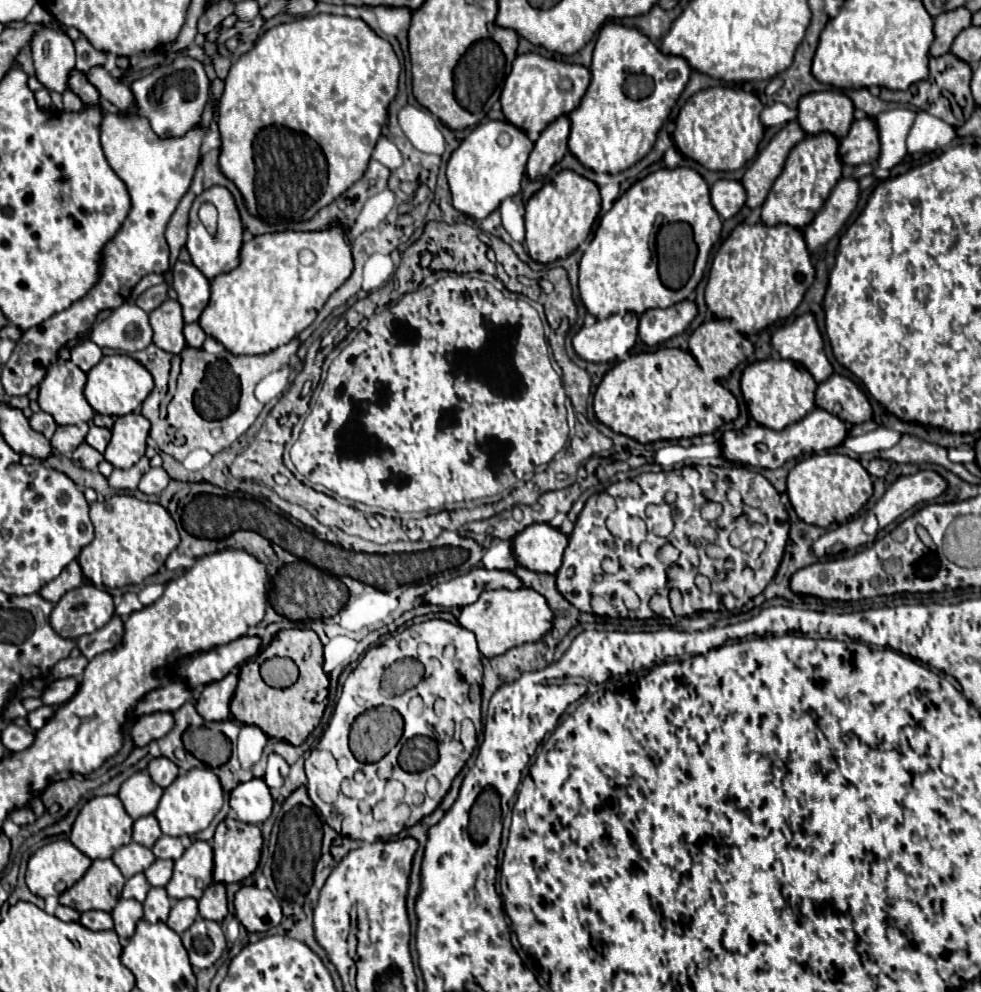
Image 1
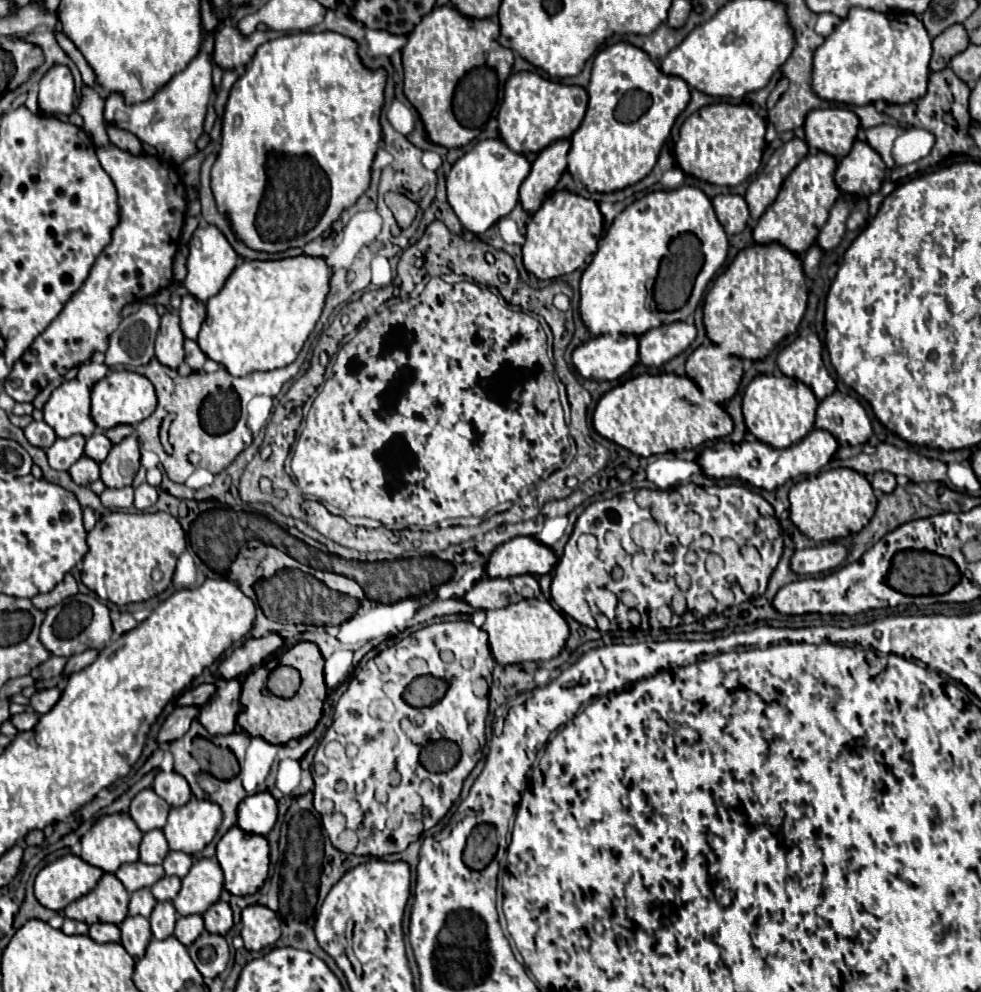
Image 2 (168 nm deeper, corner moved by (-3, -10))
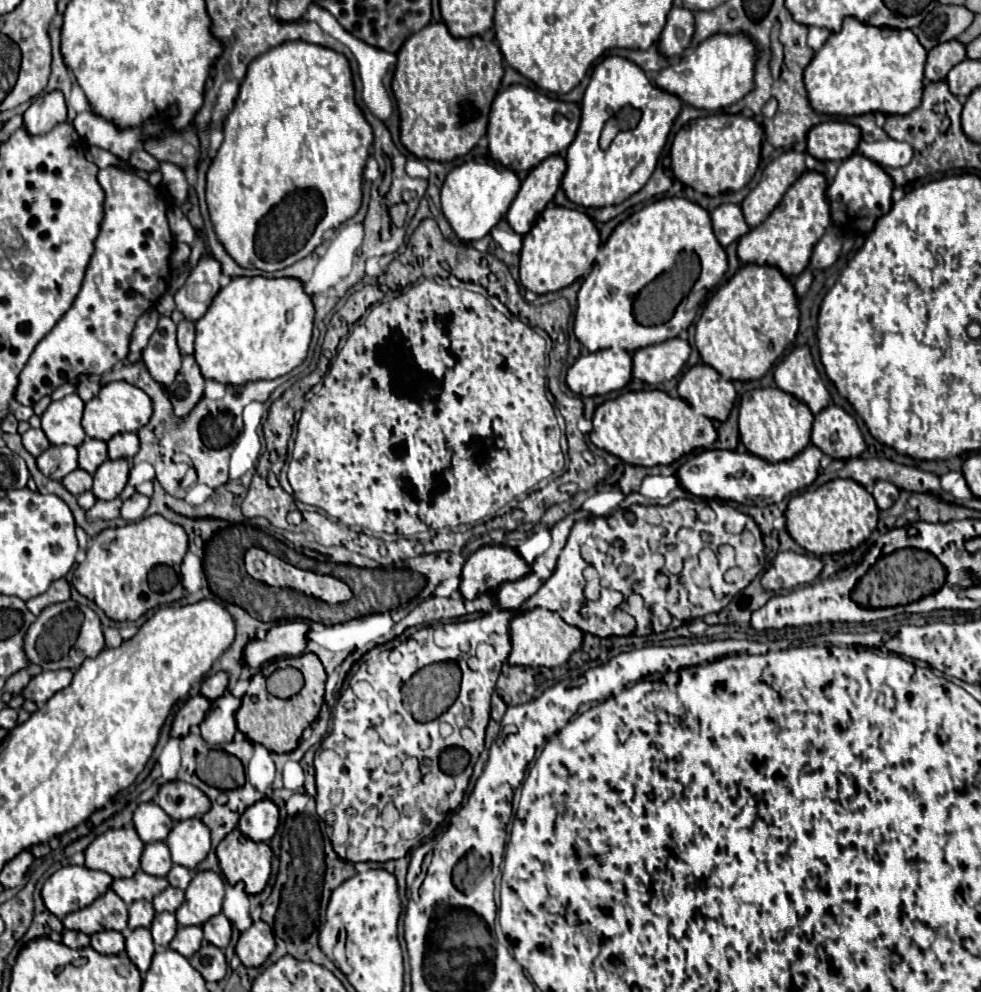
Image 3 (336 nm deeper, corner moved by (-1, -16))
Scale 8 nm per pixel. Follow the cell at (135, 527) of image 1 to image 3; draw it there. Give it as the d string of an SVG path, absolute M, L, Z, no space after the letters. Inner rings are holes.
M160 514L128 522L120 528L106 528L92 538L90 548L86 552L86 560L74 570L72 586L82 596L96 602L96 606L100 606L110 620L138 620L148 610L170 605L183 596L180 564L186 550L188 536L182 526L172 524Z

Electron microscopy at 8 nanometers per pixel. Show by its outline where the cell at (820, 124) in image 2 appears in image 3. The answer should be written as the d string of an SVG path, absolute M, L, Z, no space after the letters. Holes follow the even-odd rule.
M828 120L822 124L816 124L808 132L808 154L816 160L846 160L856 152L856 146L860 142L858 126L850 122L838 122Z

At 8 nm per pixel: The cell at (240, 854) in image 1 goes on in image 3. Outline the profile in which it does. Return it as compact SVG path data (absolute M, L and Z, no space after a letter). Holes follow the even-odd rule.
M234 828L216 848L218 854L218 862L222 868L224 878L228 880L230 886L234 886L236 882L244 882L246 884L246 894L260 894L270 878L270 862L272 862L272 850L266 842L254 842L248 836L244 836L238 828Z

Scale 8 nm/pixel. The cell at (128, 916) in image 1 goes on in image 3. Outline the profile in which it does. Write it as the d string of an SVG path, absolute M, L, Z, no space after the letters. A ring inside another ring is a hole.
M136 928L134 932L126 932L126 954L136 964L136 968L144 974L150 968L150 960L154 954L154 942L148 928Z

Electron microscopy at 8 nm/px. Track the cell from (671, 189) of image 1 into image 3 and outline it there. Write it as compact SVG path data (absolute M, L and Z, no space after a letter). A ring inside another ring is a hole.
M686 198L656 200L628 216L614 228L608 242L600 248L594 268L586 276L578 292L574 334L588 354L596 352L598 348L602 350L620 346L632 356L638 348L678 336L692 322L694 312L690 312L690 316L676 318L676 322L672 324L660 324L658 328L642 328L642 324L636 322L632 308L636 294L642 290L642 284L654 280L658 272L672 268L674 256L678 256L678 252L682 250L698 252L700 258L701 272L694 284L694 292L712 290L726 272L726 252L712 232L708 212Z

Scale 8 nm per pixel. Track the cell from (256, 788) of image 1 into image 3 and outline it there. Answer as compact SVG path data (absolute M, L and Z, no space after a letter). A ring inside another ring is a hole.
M268 798L252 804L240 816L238 828L244 836L250 836L250 840L268 842L278 828L278 808L276 808L276 804Z

